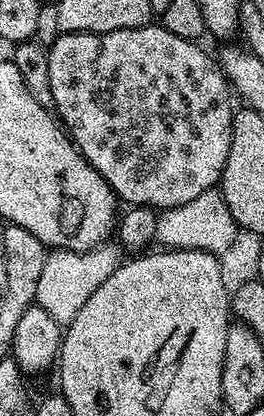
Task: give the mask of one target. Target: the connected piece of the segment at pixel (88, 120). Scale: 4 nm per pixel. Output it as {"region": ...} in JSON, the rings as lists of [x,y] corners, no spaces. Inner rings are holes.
{"region":[[[151,25],[140,29],[120,29],[112,33],[62,33],[58,39],[48,47],[46,52],[49,70],[49,84],[51,86],[54,111],[60,120],[65,132],[74,140],[77,147],[96,173],[108,181],[108,185],[114,190],[119,200],[126,205],[140,207],[153,207],[165,209],[167,207],[179,207],[192,197],[200,197],[200,193],[209,191],[219,186],[224,165],[228,161],[228,149],[232,141],[232,121],[235,108],[230,107],[232,100],[232,88],[226,81],[226,74],[218,65],[218,60],[213,54],[209,55],[204,48],[198,47],[195,40],[176,37],[176,33],[168,33],[161,25]]]}

